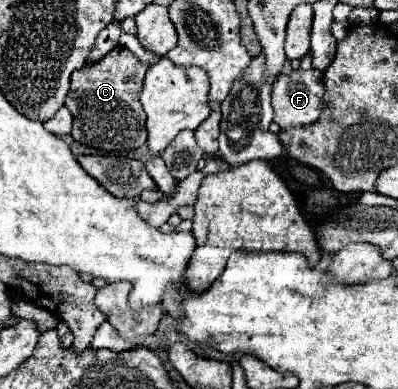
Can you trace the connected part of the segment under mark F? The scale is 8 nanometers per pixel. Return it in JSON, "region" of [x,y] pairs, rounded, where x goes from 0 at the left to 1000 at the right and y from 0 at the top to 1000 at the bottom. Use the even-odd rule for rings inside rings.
{"region":[[[729,180],[709,185],[683,231],[688,314],[704,329],[769,324],[804,303],[809,288],[809,216],[804,180]]]}

